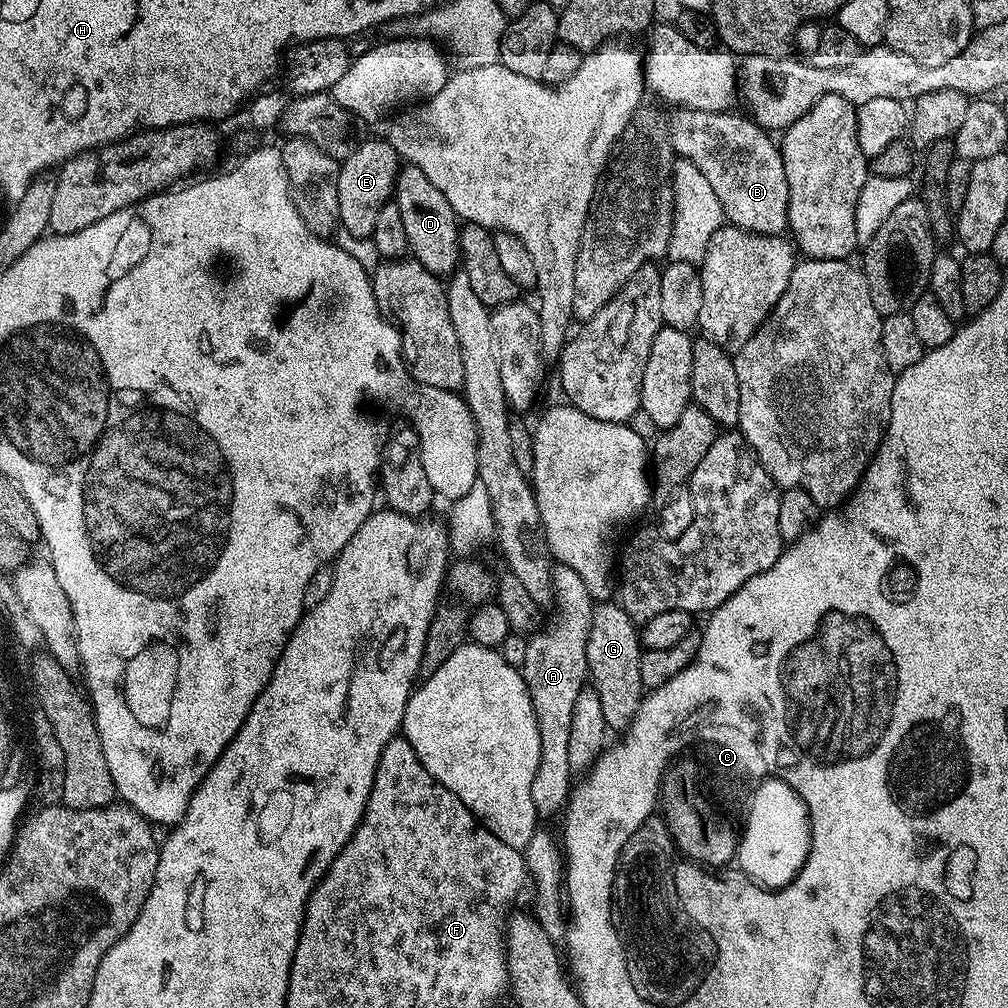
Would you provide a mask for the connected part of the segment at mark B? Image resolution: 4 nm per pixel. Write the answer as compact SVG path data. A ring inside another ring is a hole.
M676 108L668 120L673 153L694 162L722 202L727 223L733 228L778 236L788 232L788 187L779 143L750 118L739 120L728 112L698 112Z

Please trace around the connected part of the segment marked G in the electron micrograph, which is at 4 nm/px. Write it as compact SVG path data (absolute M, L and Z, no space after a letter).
M597 603L592 610L588 641L584 645L590 680L598 694L598 702L602 702L602 718L606 718L613 733L623 733L631 726L636 711L640 709L640 701L646 695L640 665L642 645L637 625L632 623L628 612L619 603Z

